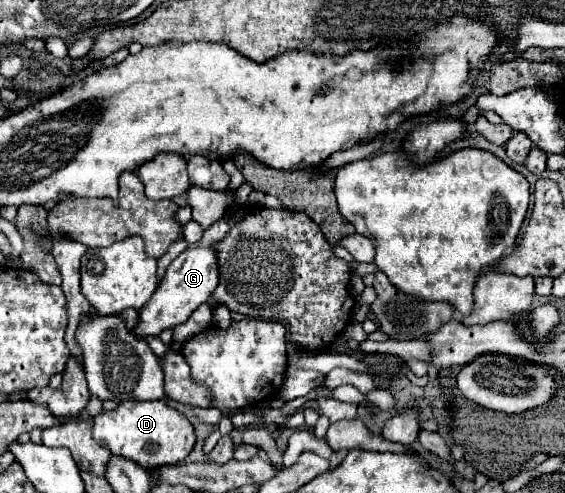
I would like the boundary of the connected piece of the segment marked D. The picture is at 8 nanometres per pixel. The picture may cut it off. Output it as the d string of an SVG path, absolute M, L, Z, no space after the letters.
M129 402L129 404L119 404L117 410L113 412L101 412L99 416L93 418L93 438L111 450L113 456L123 456L129 458L133 462L137 462L141 468L149 470L155 466L165 466L165 464L181 464L189 452L193 450L195 444L195 432L193 432L193 424L189 422L189 418L181 412L177 412L175 408L167 406L165 402Z

